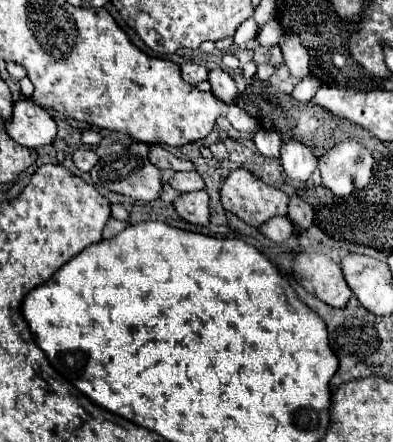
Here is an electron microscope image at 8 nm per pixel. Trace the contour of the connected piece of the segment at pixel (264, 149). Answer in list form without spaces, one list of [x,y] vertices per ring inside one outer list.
[[[263,133],[262,136],[254,136],[253,141],[260,151],[260,153],[265,157],[279,157],[280,156],[280,146],[282,143],[279,134]]]

